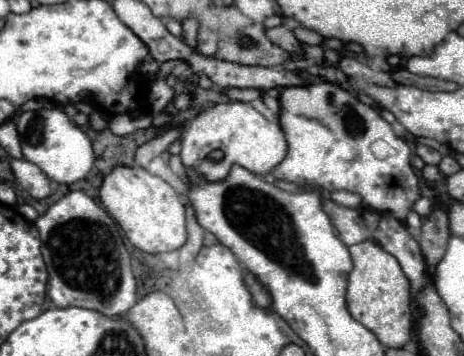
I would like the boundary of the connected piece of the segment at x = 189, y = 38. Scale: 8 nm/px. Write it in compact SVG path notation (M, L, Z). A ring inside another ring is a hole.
M183 19L183 41L191 49L197 47L197 29L199 29L199 23L195 19Z

